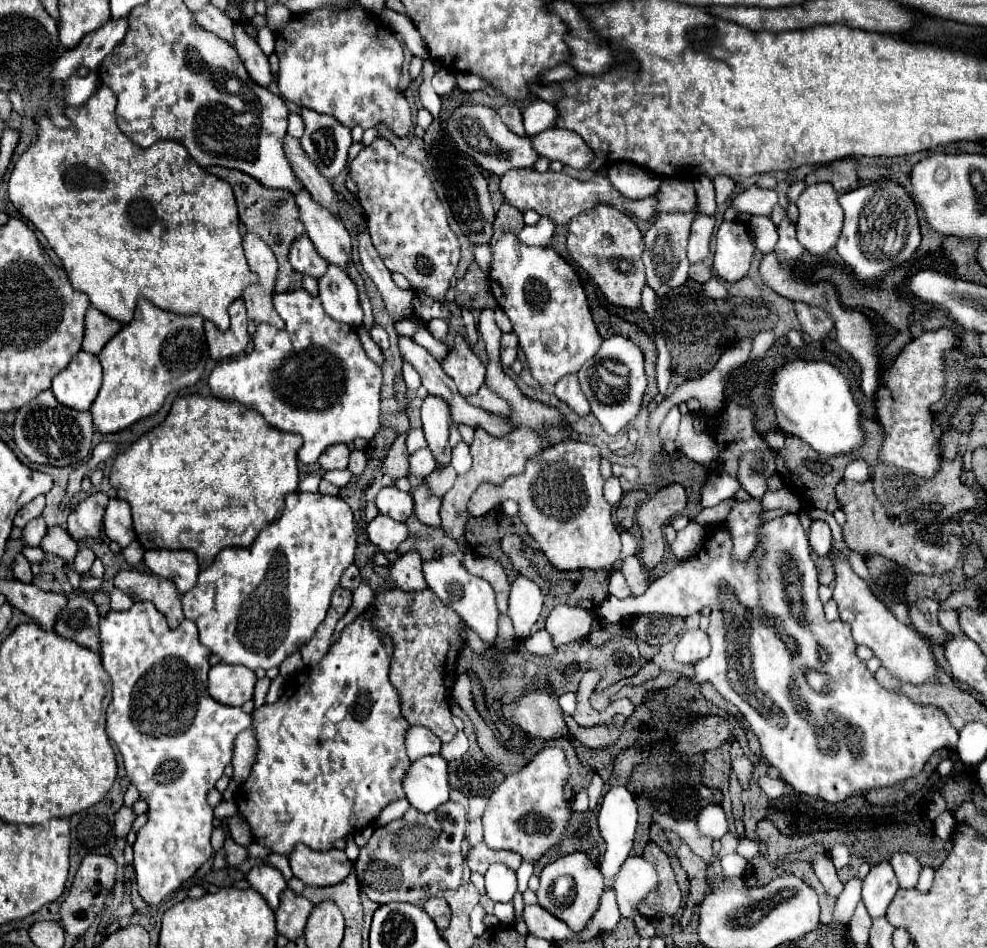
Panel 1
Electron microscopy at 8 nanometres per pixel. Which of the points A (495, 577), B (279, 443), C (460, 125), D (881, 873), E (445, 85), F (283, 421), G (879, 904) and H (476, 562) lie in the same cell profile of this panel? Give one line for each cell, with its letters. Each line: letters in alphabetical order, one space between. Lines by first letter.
A H
B
C
D G
E
F

